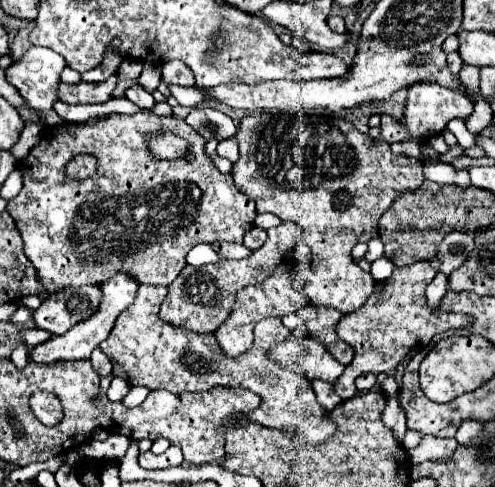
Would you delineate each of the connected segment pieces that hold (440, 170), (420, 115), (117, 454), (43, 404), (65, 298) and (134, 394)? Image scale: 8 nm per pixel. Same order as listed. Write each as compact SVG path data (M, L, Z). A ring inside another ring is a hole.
M424 162L424 178L438 184L468 186L468 172L458 172L446 162Z
M418 82L408 88L406 96L406 108L402 116L402 124L408 132L408 140L422 140L432 134L440 134L446 130L446 124L454 118L466 120L474 112L474 104L458 90L444 88L436 82Z
M115 432L110 434L108 439L105 441L92 439L90 442L81 446L81 449L88 458L108 458L121 461L129 445L130 438Z
M36 390L30 396L30 408L34 410L34 416L44 424L44 426L56 426L60 424L64 410L60 400L46 390Z
M70 286L60 290L58 294L44 298L40 308L34 310L34 326L52 334L64 334L98 310L100 296L100 286Z
M136 386L136 388L132 388L130 392L128 392L128 396L122 400L126 406L138 406L146 396L150 394L150 388L146 388L146 386Z

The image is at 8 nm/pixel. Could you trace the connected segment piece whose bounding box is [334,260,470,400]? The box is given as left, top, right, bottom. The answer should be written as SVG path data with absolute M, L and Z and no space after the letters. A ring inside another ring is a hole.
M418 260L404 268L394 268L392 276L384 282L378 282L374 292L356 312L350 312L342 318L342 322L338 324L338 336L356 350L354 360L346 366L346 370L334 384L334 390L342 400L348 400L358 394L354 380L360 374L392 372L406 354L410 354L412 350L422 350L436 334L442 334L450 328L466 328L466 322L470 322L466 314L430 314L424 292L426 286L434 280L434 276L436 270L430 266L428 260Z

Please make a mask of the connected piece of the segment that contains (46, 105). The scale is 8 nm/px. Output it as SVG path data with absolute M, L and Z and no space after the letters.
M32 46L30 50L26 50L22 54L22 58L18 58L10 68L6 68L6 80L20 92L20 96L36 110L44 112L44 126L54 126L58 122L62 122L62 118L54 112L53 104L58 100L58 86L61 83L60 72L66 68L66 64L62 62L62 58L58 58L58 54L54 54L50 48L38 48Z

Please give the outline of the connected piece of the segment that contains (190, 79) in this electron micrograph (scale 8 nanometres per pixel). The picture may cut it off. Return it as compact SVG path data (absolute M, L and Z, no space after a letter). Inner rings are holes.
M166 62L162 66L162 82L166 86L194 86L194 76L184 62Z

